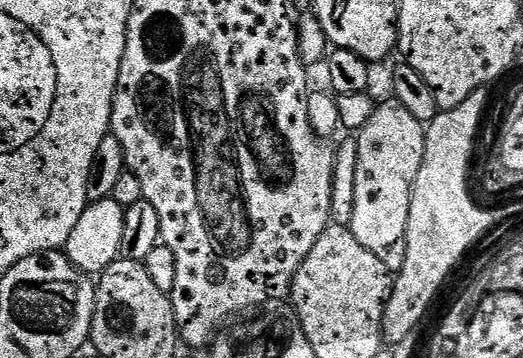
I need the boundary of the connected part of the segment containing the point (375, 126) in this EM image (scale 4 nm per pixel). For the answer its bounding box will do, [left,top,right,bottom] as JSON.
[351,100,426,271]

